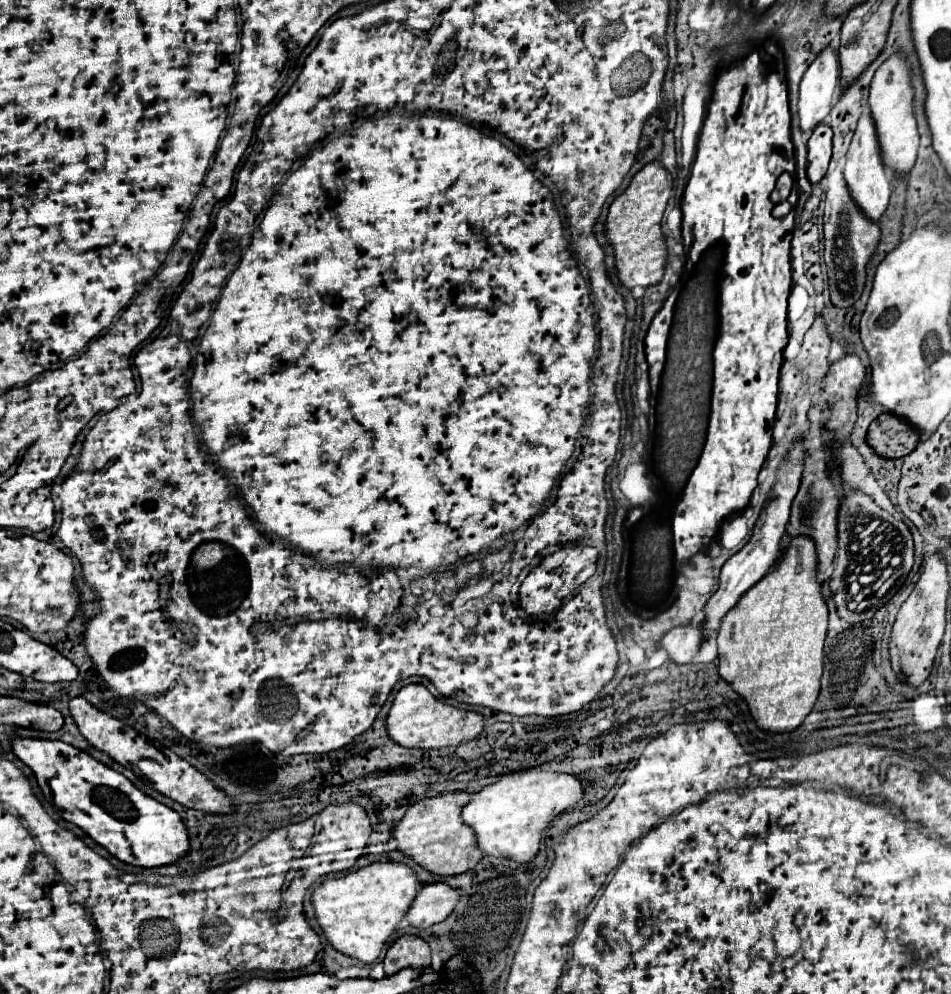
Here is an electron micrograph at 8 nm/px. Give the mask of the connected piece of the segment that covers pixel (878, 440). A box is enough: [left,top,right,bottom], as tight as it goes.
[867,413,921,457]

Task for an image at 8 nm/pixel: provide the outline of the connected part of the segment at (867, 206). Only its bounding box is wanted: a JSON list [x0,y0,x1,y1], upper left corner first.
[845,113,891,221]

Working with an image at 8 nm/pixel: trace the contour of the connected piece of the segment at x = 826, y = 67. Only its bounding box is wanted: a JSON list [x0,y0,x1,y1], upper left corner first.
[799,45,839,133]

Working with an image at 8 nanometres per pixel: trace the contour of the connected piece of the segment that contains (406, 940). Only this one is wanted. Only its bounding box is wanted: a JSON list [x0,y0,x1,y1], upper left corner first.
[383,935,431,975]

